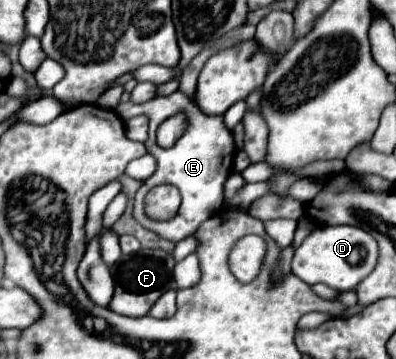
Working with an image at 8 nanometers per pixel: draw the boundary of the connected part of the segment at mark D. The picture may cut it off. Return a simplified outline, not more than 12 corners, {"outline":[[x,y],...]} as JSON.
{"outline":[[360,227],[314,229],[292,259],[304,283],[350,291],[378,263]]}

